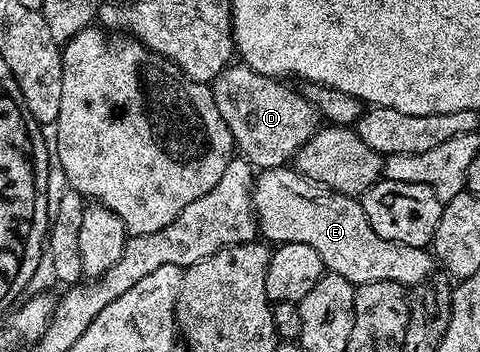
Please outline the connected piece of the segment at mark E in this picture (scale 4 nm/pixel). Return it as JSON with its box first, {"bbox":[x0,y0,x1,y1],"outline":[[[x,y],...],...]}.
{"bbox":[253,166,435,289],"outline":[[[292,166],[267,167],[254,178],[253,213],[257,217],[257,230],[262,240],[273,245],[282,243],[311,245],[311,249],[315,249],[315,253],[319,253],[326,272],[343,277],[351,284],[395,281],[409,289],[434,274],[435,259],[426,248],[403,245],[379,237],[379,233],[375,233],[375,229],[371,229],[371,225],[367,221],[367,213],[363,213],[360,202],[354,196],[339,195],[321,183],[312,183]]]}

